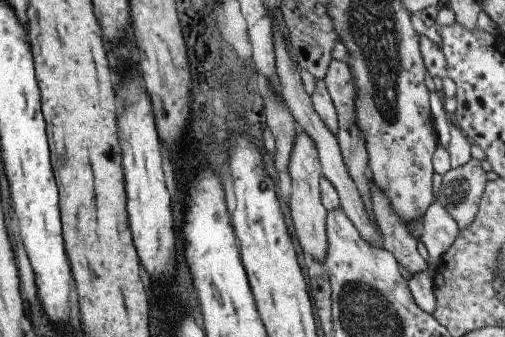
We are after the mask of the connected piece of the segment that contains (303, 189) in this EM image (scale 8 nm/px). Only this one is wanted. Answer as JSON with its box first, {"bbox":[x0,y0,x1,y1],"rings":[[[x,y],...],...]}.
{"bbox":[288,128,329,264],"rings":[[[301,128],[297,131],[295,147],[293,147],[291,157],[289,157],[288,173],[292,179],[292,193],[288,205],[290,207],[289,213],[293,219],[293,227],[295,227],[301,249],[304,253],[308,253],[311,259],[324,264],[329,245],[327,245],[326,233],[328,211],[323,207],[320,197],[322,171],[315,143]]]}

